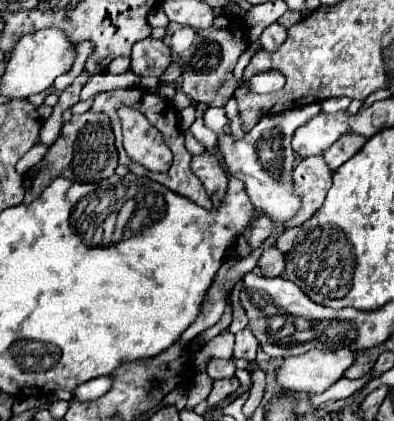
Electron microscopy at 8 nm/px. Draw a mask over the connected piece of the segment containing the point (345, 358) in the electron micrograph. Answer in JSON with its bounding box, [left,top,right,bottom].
[276,348,358,394]

